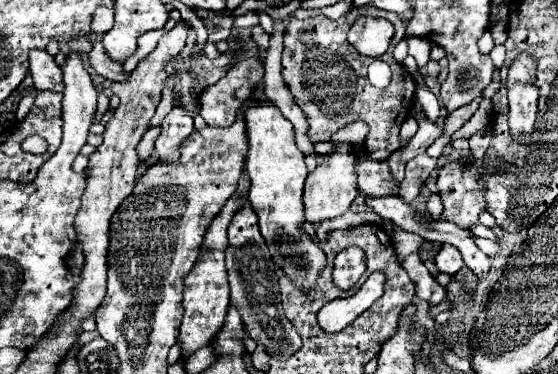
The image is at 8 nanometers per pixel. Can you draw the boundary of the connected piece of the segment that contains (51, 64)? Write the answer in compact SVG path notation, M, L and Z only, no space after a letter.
M32 49L30 51L30 73L34 79L34 87L40 91L62 91L62 75L60 65L48 51Z

